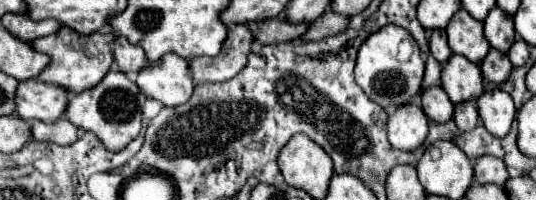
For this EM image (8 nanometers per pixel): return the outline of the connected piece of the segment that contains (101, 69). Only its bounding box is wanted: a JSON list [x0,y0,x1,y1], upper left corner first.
[32,27,116,93]

